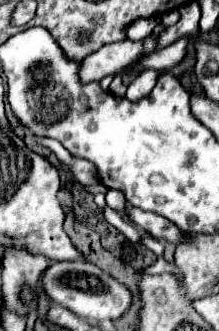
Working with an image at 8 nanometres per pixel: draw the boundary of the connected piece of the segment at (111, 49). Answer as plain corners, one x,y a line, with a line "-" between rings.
149,36
141,41
124,40
116,44
106,44
80,64
80,80
92,82
104,76
118,74
141,56
155,51
157,36

